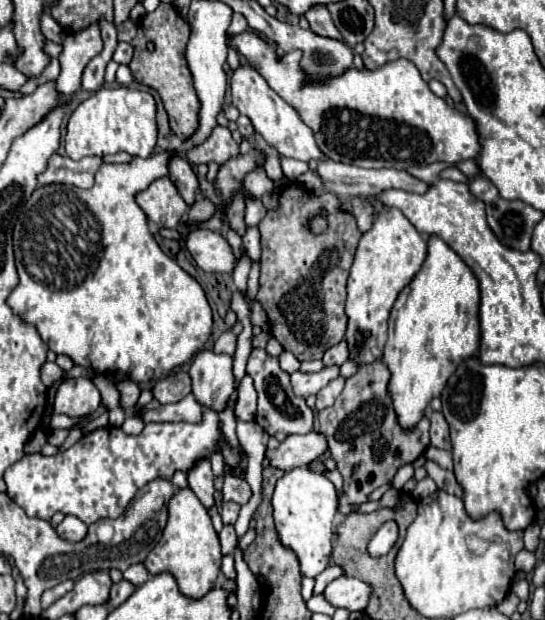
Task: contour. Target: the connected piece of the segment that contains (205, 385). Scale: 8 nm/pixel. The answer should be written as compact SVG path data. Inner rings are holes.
M198 351L190 363L192 393L204 407L220 411L234 391L232 357L212 351Z

